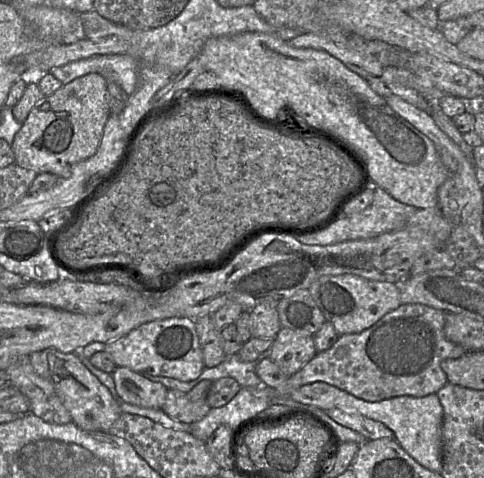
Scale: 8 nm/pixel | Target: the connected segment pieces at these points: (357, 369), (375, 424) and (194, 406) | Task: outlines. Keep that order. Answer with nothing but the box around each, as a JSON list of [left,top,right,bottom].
[[273,304,466,402],[325,409,394,441],[163,389,211,424]]

